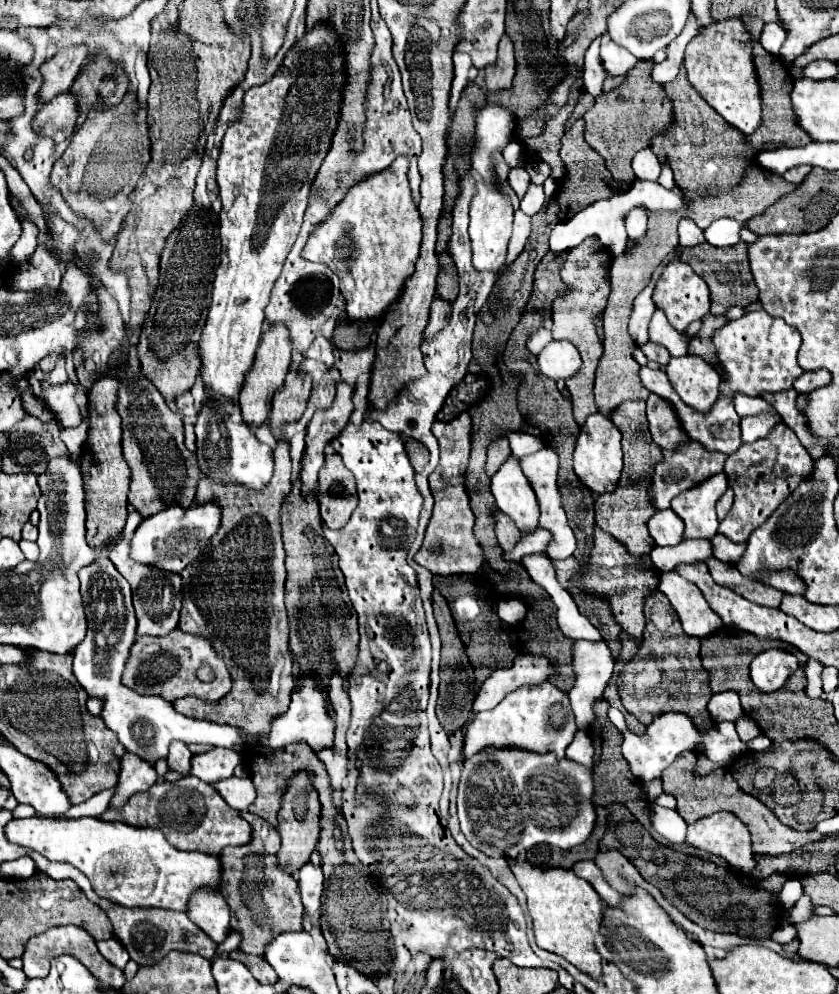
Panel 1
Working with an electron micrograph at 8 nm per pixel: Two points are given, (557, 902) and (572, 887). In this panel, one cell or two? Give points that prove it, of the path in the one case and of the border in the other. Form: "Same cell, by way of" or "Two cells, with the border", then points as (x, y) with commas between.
Same cell, by way of (564, 894)

